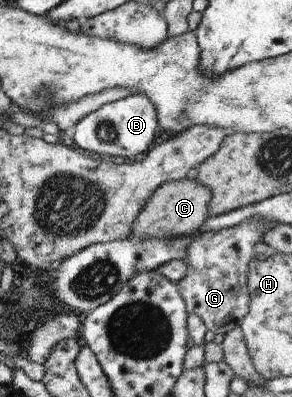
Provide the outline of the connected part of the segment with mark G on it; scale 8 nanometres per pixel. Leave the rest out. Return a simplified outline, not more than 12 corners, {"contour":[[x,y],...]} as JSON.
{"contour":[[244,222],[186,248],[177,283],[214,335],[248,311],[254,243],[275,226]]}

